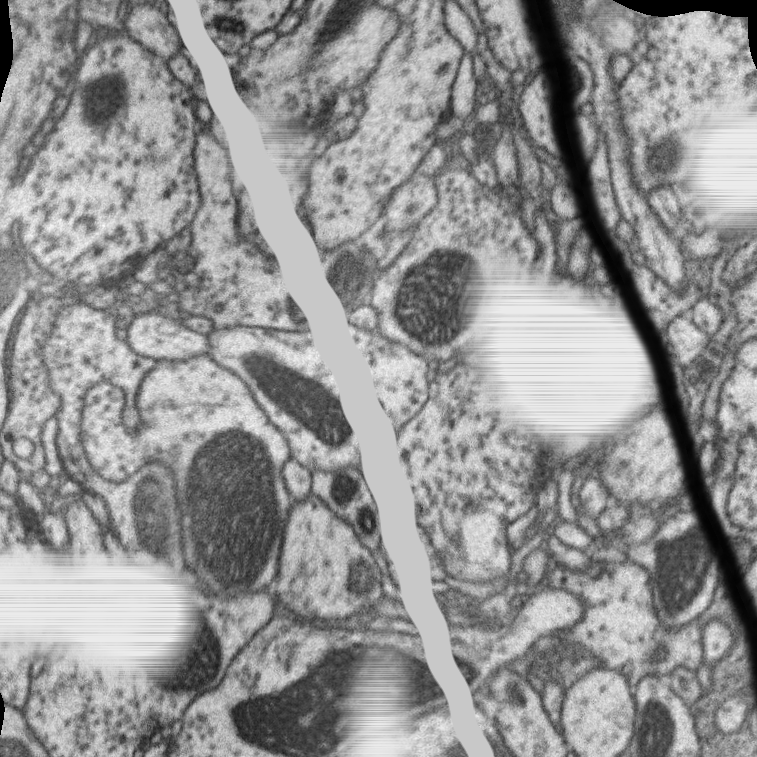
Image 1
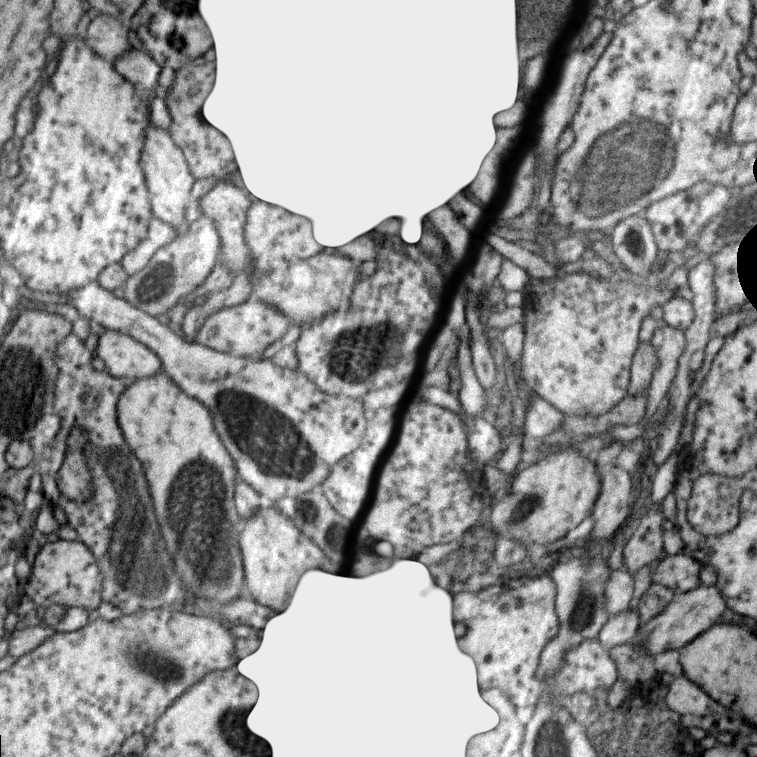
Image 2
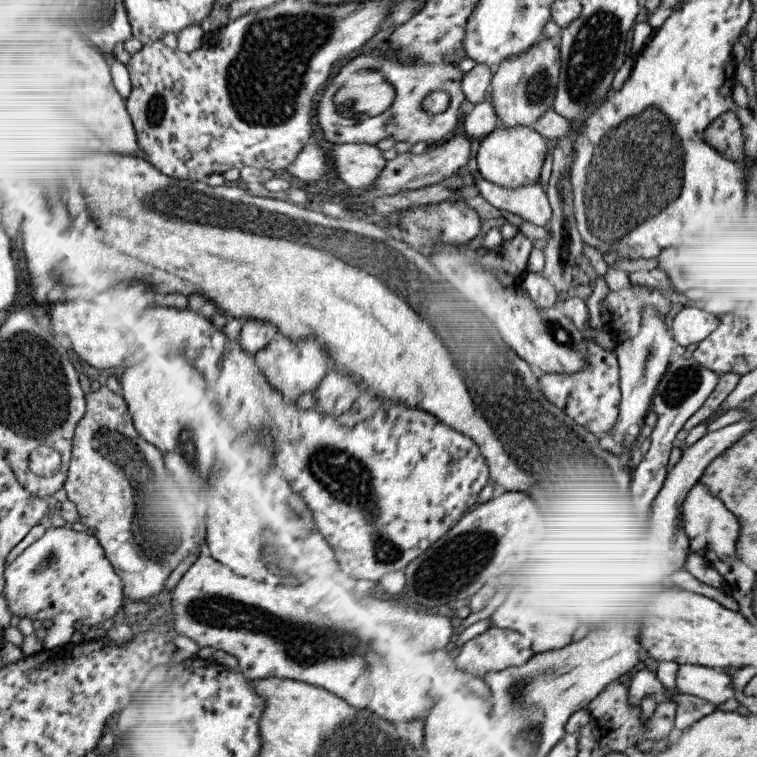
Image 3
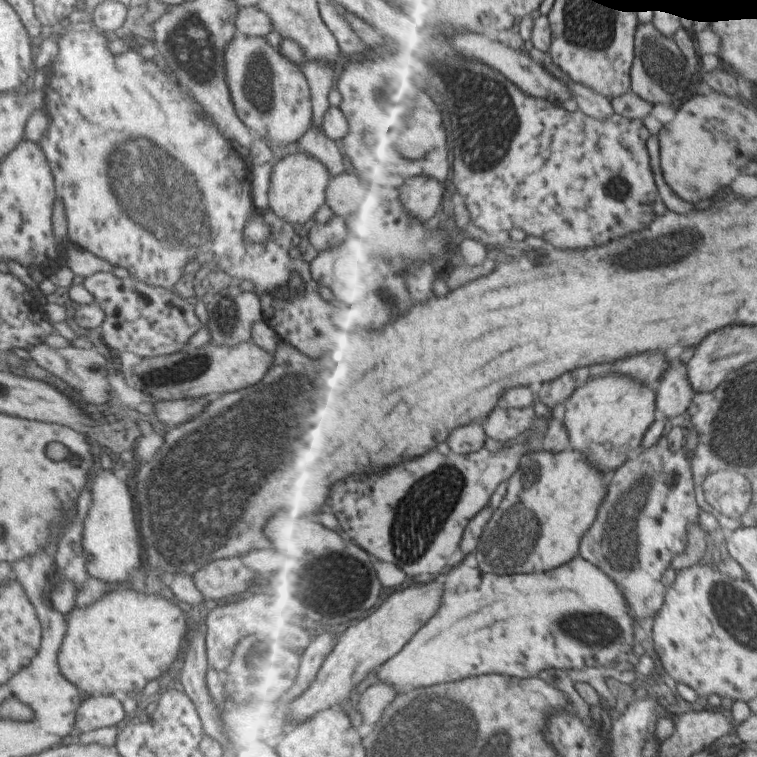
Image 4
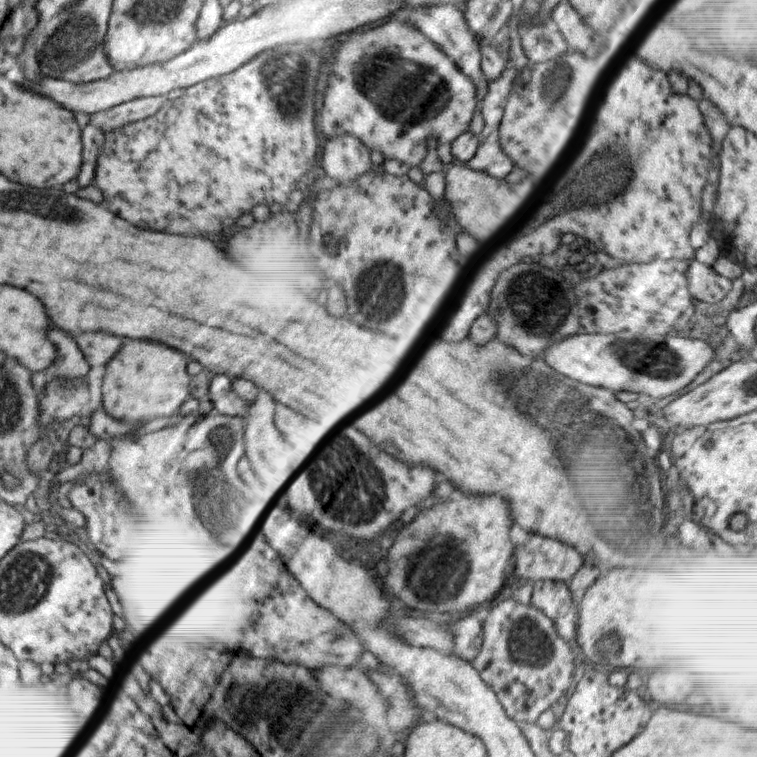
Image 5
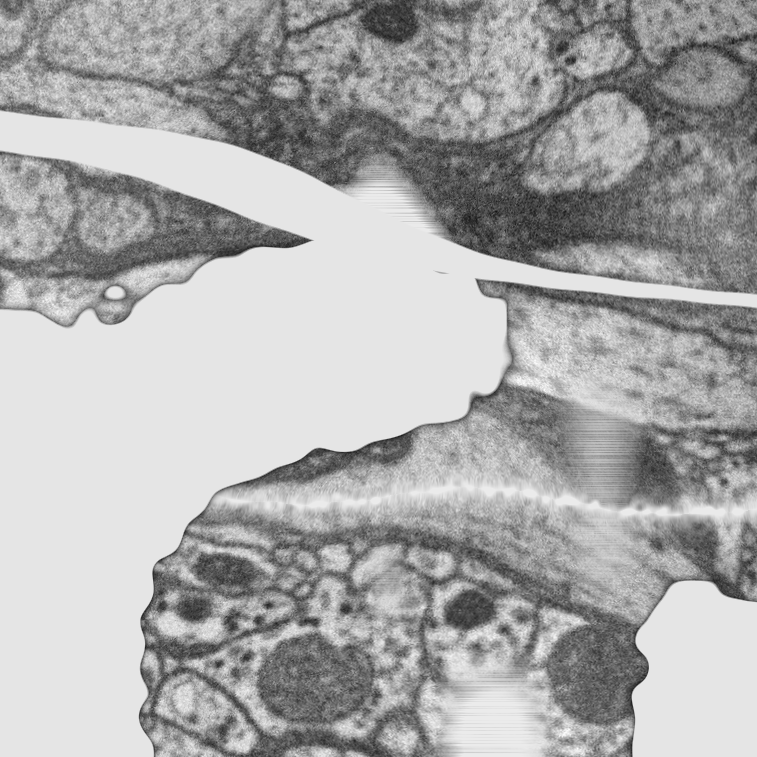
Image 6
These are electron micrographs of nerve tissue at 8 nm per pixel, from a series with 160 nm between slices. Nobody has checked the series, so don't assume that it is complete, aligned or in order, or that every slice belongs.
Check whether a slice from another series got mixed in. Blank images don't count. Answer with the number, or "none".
6

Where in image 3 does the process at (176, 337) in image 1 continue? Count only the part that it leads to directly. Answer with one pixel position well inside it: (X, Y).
(95, 341)

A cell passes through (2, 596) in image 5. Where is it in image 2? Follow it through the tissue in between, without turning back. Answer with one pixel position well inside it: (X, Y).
(64, 573)

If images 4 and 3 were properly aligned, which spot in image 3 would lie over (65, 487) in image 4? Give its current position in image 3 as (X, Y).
(697, 500)

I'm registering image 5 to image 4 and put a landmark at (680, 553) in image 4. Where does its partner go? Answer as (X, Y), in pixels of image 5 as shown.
(75, 533)

